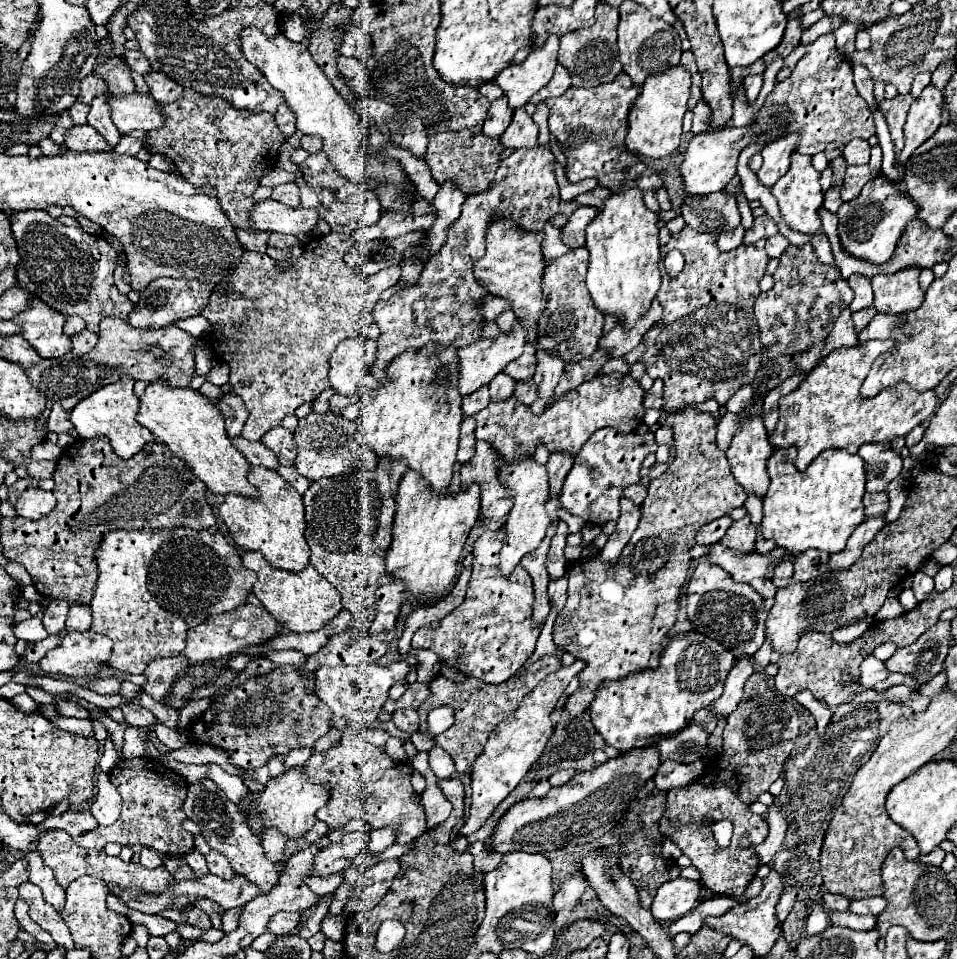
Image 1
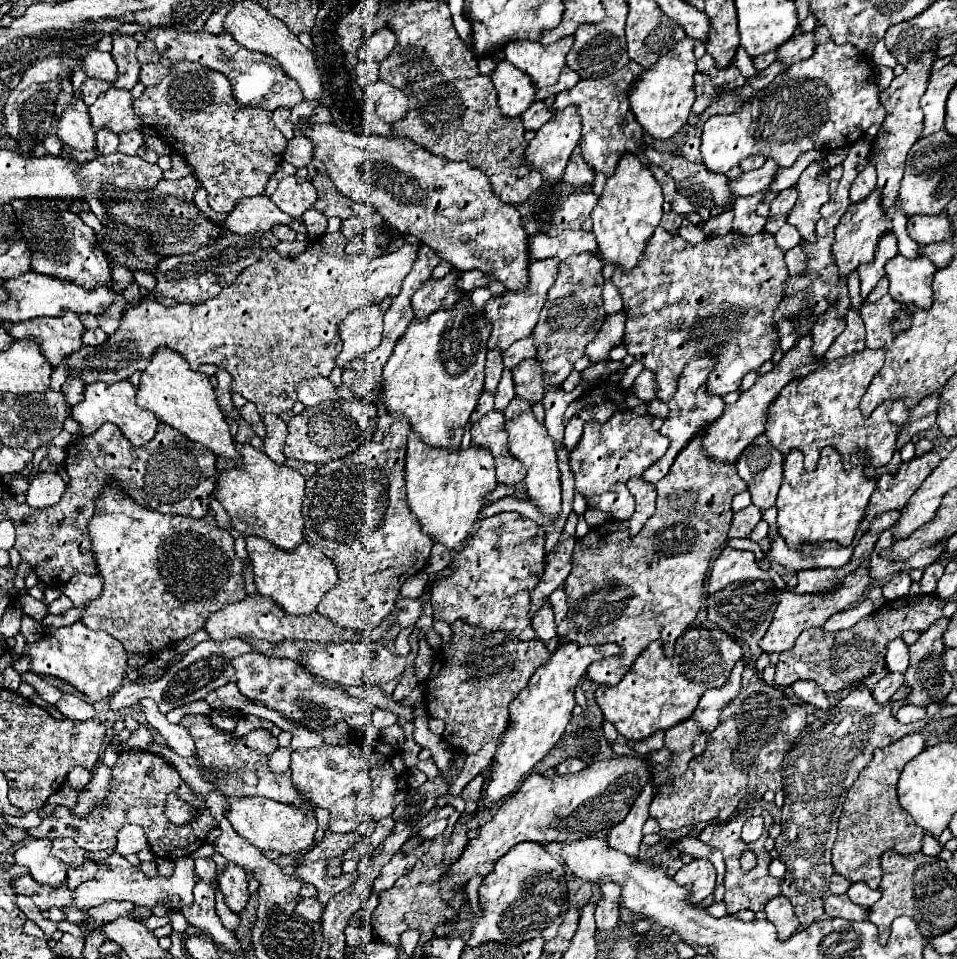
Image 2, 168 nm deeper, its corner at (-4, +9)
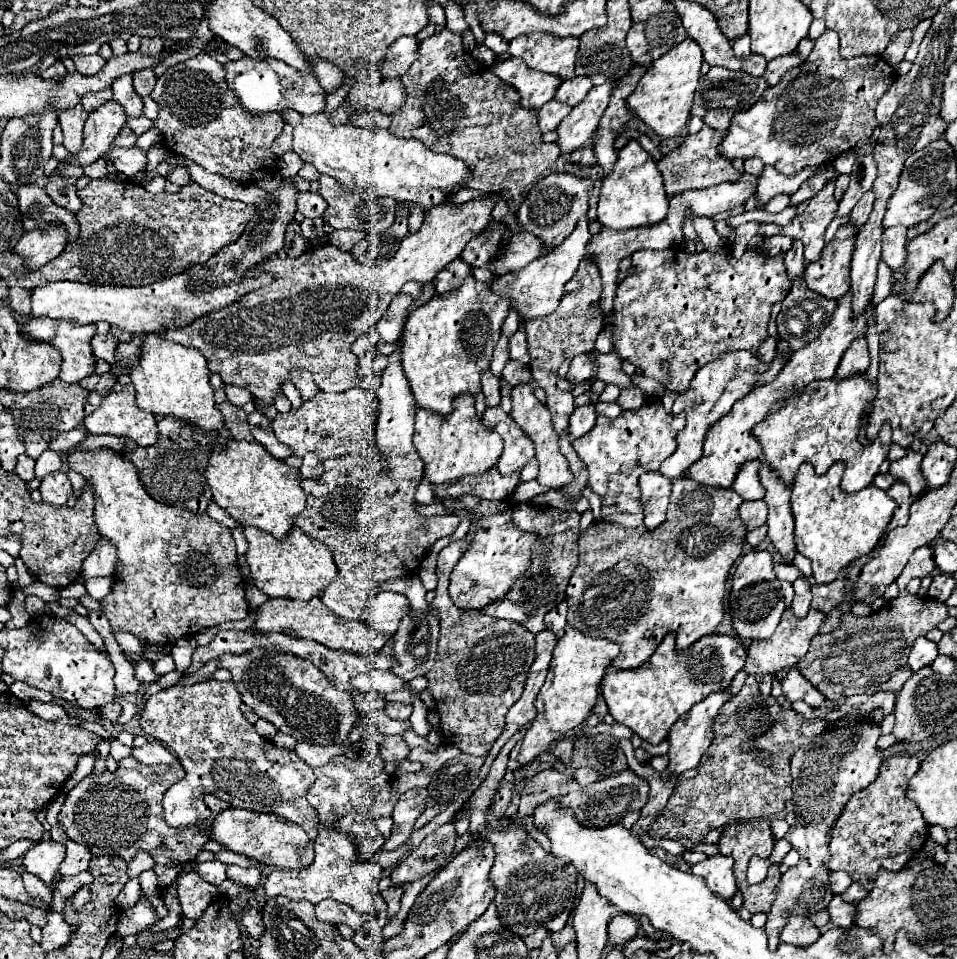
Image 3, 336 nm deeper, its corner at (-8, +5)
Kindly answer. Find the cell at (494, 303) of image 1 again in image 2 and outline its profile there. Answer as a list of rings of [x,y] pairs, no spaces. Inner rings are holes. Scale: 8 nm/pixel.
[[[468,271],[464,275],[460,275],[460,281],[456,281],[456,287],[462,291],[472,291],[474,287],[486,287],[488,279],[484,273],[476,273],[476,271]]]

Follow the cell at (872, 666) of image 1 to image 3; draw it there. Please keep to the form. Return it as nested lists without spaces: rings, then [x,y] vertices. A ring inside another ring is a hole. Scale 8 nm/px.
[[[918,637],[910,649],[910,655],[908,655],[908,667],[912,671],[918,671],[922,669],[924,665],[930,665],[934,659],[938,657],[938,649],[932,641],[928,641],[926,637]]]

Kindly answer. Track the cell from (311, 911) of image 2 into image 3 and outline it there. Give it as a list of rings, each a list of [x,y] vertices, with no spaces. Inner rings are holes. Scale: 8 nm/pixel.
[[[332,899],[320,901],[314,909],[316,909],[316,917],[322,923],[330,923],[330,925],[342,925],[344,923],[344,925],[352,927],[354,931],[358,931],[364,923],[360,913],[356,913],[352,907],[338,903],[338,901],[332,901]]]

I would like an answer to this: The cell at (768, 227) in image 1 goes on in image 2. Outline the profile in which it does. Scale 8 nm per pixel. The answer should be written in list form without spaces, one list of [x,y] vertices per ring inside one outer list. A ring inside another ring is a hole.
[[[794,187],[780,191],[778,197],[776,197],[776,199],[772,201],[772,205],[770,205],[770,217],[780,215],[780,213],[790,213],[790,209],[792,209],[794,203],[796,203],[796,197],[798,197],[798,193],[796,193]]]

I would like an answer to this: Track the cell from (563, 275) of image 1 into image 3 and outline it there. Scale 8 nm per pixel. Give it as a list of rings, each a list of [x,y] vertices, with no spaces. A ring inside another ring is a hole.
[[[582,259],[578,271],[564,287],[564,297],[558,305],[558,309],[548,315],[544,321],[530,321],[524,325],[528,349],[530,349],[530,371],[536,383],[546,391],[546,407],[552,413],[552,423],[556,433],[562,433],[568,429],[568,419],[574,411],[574,397],[570,391],[560,391],[558,381],[558,367],[562,361],[572,361],[580,353],[588,353],[594,349],[594,341],[604,327],[604,311],[600,305],[602,295],[602,281],[600,271],[592,261]]]

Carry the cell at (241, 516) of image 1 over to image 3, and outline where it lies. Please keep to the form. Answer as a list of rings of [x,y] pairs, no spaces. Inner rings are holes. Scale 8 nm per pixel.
[[[230,441],[224,449],[214,449],[206,469],[206,481],[212,487],[214,501],[244,527],[258,527],[282,541],[294,527],[294,519],[306,509],[306,493],[300,487],[298,469],[274,459],[260,443]]]

